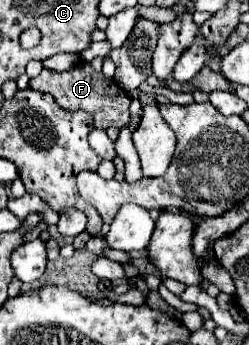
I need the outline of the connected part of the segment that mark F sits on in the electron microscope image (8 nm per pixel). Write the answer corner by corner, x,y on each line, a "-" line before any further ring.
79,62
71,70
65,72
53,72
43,68
43,72
37,78
31,78
29,86
33,90
51,94
59,106
65,110
85,110
93,116
95,128
107,130
107,128
125,128
129,124
129,94
121,90
115,80
109,80
103,76
103,72
95,72
91,64

